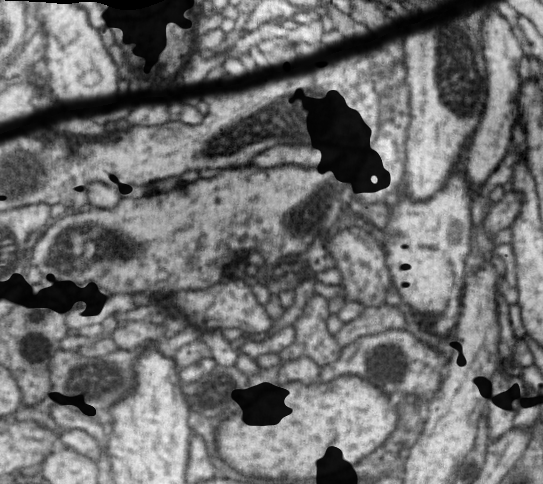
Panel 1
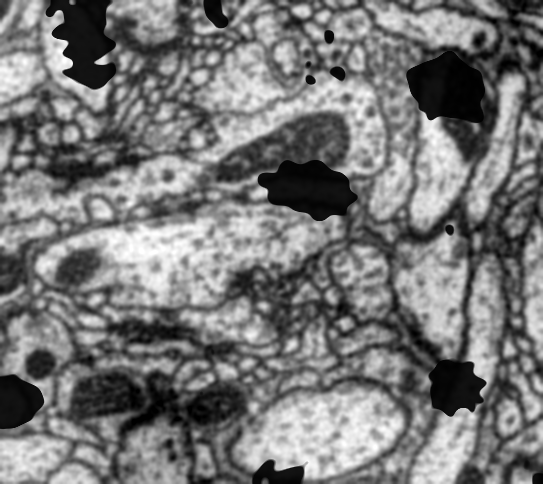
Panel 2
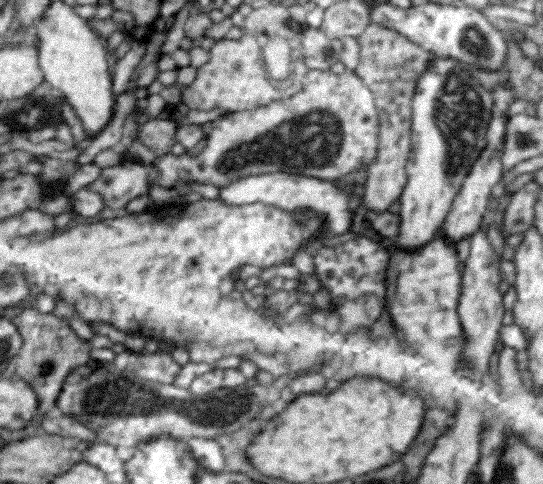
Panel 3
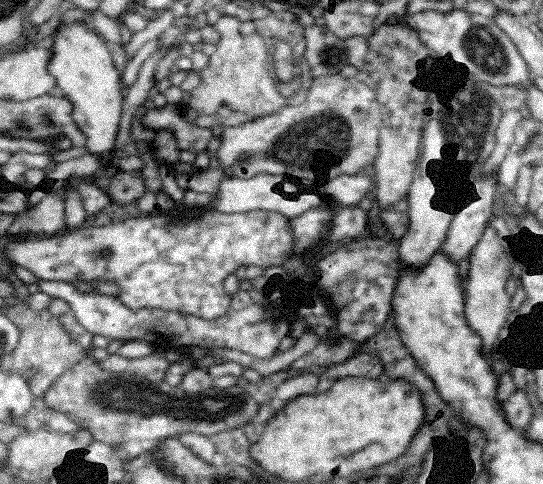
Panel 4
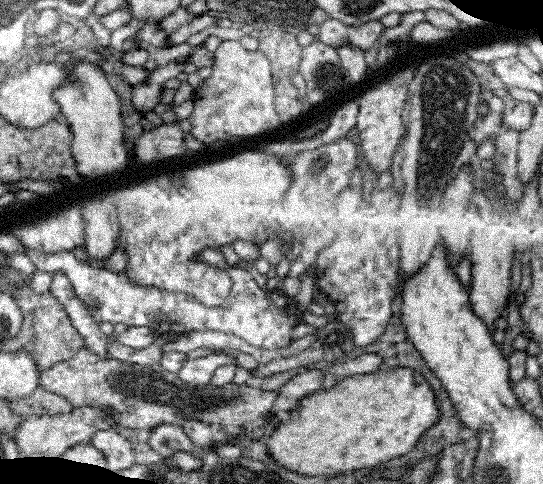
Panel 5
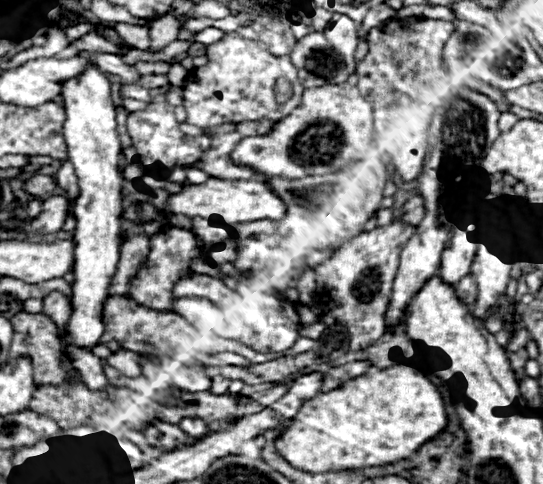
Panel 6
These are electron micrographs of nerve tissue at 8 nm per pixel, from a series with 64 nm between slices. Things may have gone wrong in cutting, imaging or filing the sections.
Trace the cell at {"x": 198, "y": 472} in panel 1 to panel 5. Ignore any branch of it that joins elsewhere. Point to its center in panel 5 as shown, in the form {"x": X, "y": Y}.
{"x": 201, "y": 434}

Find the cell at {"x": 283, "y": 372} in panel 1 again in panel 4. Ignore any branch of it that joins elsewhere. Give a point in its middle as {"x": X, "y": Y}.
{"x": 307, "y": 384}

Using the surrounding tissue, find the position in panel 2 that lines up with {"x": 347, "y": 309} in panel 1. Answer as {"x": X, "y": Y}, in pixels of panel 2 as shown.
{"x": 351, "y": 320}

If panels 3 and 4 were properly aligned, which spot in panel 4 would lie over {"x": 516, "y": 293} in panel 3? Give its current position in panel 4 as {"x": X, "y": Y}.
{"x": 523, "y": 296}

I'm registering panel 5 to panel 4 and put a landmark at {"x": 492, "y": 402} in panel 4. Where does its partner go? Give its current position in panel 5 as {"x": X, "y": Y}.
{"x": 497, "y": 394}

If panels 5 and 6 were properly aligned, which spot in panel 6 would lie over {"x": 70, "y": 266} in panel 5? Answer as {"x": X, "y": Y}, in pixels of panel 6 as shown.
{"x": 63, "y": 294}

